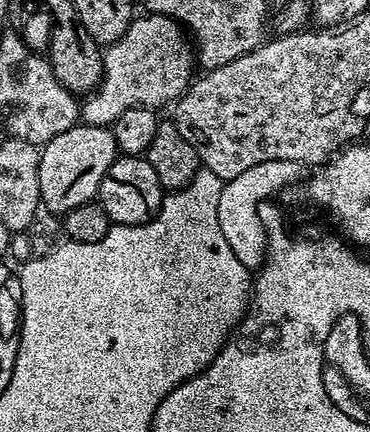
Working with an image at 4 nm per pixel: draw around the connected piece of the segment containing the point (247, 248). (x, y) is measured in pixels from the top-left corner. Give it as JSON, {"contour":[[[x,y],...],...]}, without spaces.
{"contour":[[[268,160],[250,167],[243,174],[234,176],[222,186],[219,206],[217,207],[217,222],[228,247],[236,255],[242,266],[249,269],[259,268],[266,258],[266,231],[262,206],[268,198],[277,196],[285,188],[295,184],[300,178],[301,164],[290,160]]]}

